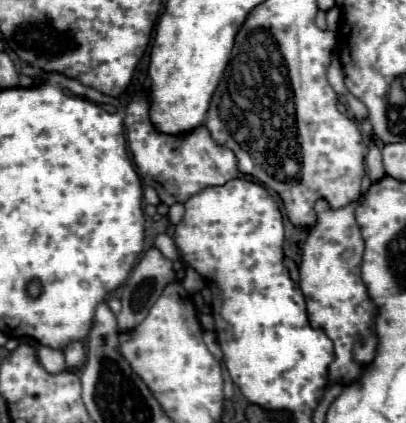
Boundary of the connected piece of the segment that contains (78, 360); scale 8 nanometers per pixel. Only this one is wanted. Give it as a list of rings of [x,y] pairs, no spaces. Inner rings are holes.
[[[70,342],[64,354],[66,354],[66,366],[72,366],[72,370],[76,370],[84,362],[84,346],[80,342]]]

